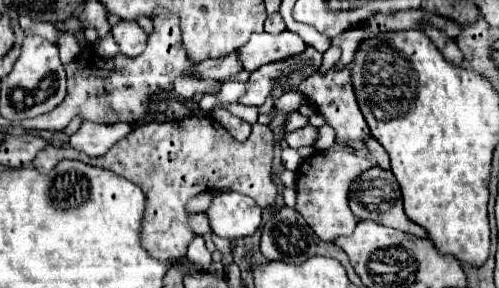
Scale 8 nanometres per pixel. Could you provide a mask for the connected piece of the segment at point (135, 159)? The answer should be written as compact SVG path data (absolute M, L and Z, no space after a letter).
M211 115L185 117L185 119L169 121L169 123L151 121L151 123L137 125L137 129L133 129L127 137L117 141L117 145L111 147L103 157L87 157L85 153L79 153L79 151L43 149L33 159L33 165L37 171L49 173L49 169L53 169L63 159L79 159L79 161L85 161L93 167L111 169L117 175L123 175L125 179L133 181L135 185L139 185L143 189L143 193L147 197L147 205L145 205L145 215L143 215L141 243L143 243L143 247L147 247L151 251L151 255L155 255L155 259L183 259L185 257L189 243L195 239L195 233L189 227L191 213L187 211L185 205L195 195L199 195L203 191L211 191L211 193L237 191L237 193L253 197L259 207L271 207L279 195L279 189L273 183L273 171L271 171L271 165L273 165L273 131L267 125L259 125L259 123L253 125L251 137L245 143L237 143L235 139L231 139L231 135Z

